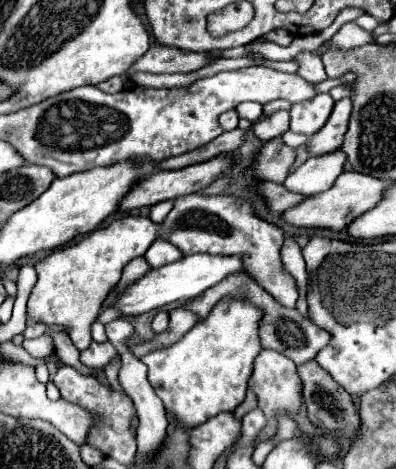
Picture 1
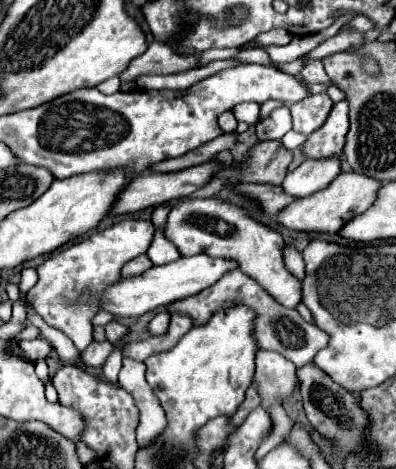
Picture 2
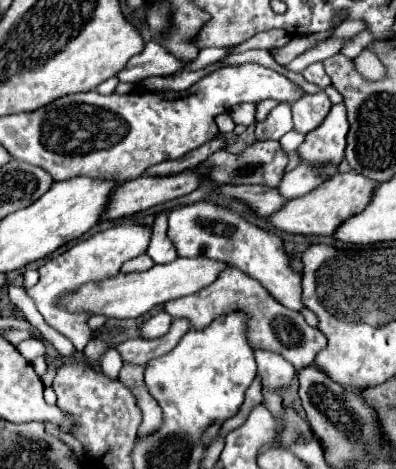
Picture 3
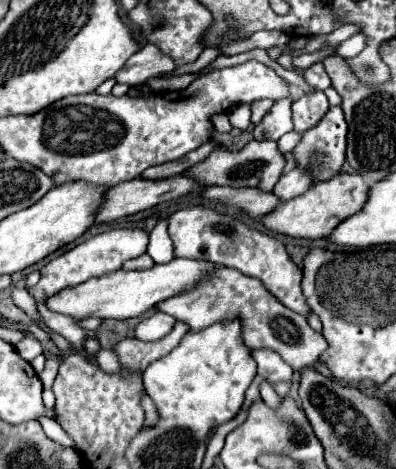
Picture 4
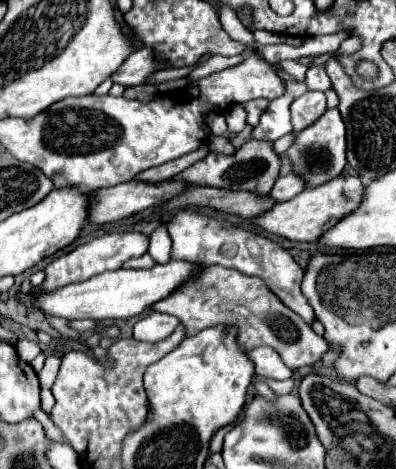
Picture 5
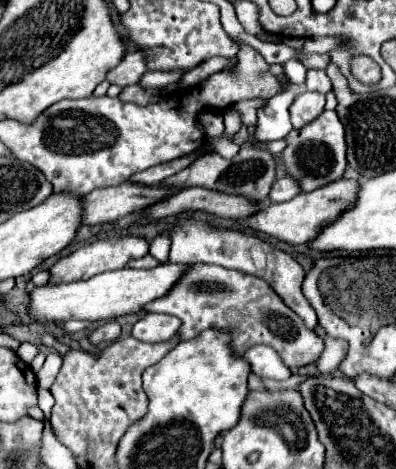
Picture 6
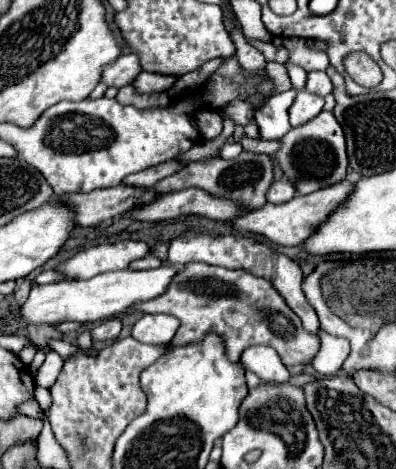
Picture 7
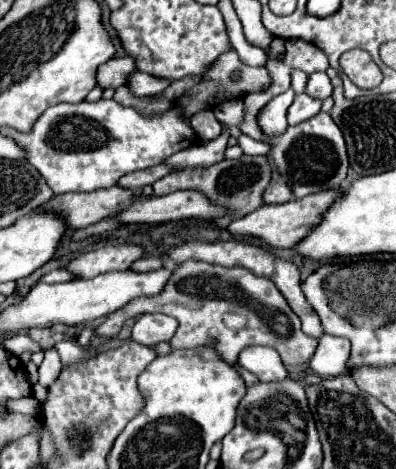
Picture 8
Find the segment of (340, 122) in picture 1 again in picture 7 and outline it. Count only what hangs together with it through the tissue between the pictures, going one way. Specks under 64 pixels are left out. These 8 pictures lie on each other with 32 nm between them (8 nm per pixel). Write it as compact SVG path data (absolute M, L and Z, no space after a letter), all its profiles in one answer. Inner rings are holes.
M320 112L308 124L292 128L280 142L282 142L282 148L278 150L276 160L284 170L284 178L296 186L298 194L310 194L314 190L320 190L344 180L346 166L348 166L346 140L332 112Z

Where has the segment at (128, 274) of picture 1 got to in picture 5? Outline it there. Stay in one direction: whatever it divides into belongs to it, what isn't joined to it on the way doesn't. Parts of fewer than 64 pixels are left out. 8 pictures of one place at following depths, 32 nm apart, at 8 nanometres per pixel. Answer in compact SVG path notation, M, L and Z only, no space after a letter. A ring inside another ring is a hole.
M144 254L140 258L132 258L124 264L124 268L152 268L156 262L150 258L150 254Z

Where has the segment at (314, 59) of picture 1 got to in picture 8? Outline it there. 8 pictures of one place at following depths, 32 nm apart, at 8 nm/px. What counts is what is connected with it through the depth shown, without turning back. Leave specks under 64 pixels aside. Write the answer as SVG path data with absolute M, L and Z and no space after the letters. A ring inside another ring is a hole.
M316 72L316 74L310 74L308 76L308 84L306 84L306 92L314 98L328 98L332 94L332 84L330 84L330 78L326 76L326 72Z

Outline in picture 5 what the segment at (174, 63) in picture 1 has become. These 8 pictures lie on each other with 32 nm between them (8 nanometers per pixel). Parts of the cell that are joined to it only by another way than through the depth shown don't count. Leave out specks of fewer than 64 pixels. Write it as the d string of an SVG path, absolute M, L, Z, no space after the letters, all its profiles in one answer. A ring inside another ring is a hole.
M148 46L140 48L126 58L126 62L118 68L118 72L112 74L112 80L124 86L144 84L150 74L168 68L168 64L154 64L154 60L156 60L156 52L152 52L152 48Z

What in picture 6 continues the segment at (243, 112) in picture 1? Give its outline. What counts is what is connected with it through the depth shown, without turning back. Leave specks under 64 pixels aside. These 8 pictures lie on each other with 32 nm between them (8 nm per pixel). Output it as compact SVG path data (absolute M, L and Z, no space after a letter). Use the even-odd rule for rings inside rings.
M228 110L224 114L224 132L238 132L243 126L240 114L235 110Z

